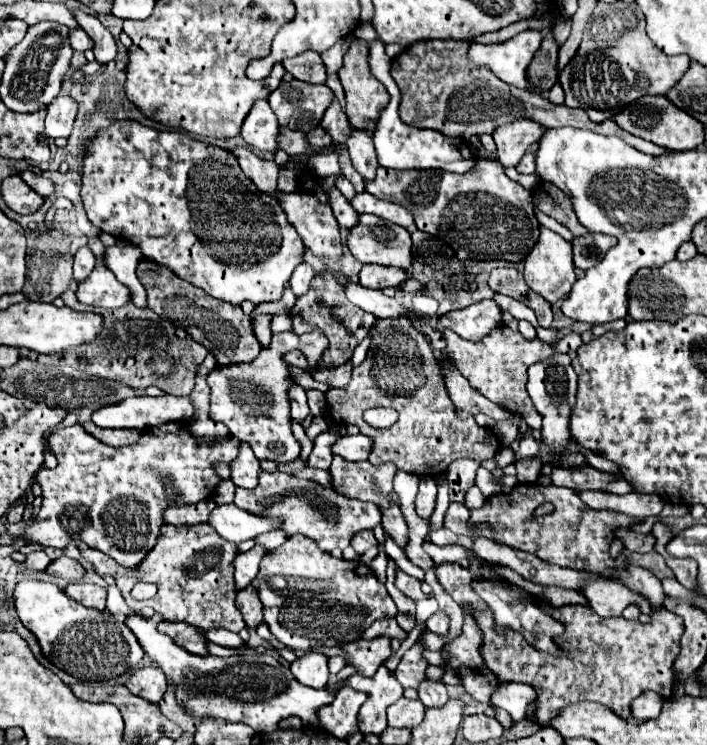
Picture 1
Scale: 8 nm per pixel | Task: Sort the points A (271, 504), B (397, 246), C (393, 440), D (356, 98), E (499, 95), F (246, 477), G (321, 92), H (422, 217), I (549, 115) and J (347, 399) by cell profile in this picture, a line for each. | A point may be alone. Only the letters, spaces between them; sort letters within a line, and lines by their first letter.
A
B
C J
D
E I
F
G
H

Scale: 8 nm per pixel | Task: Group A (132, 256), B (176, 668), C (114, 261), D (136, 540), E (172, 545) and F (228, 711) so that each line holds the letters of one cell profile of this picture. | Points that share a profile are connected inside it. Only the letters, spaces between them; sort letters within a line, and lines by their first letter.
A C
B F
D
E

